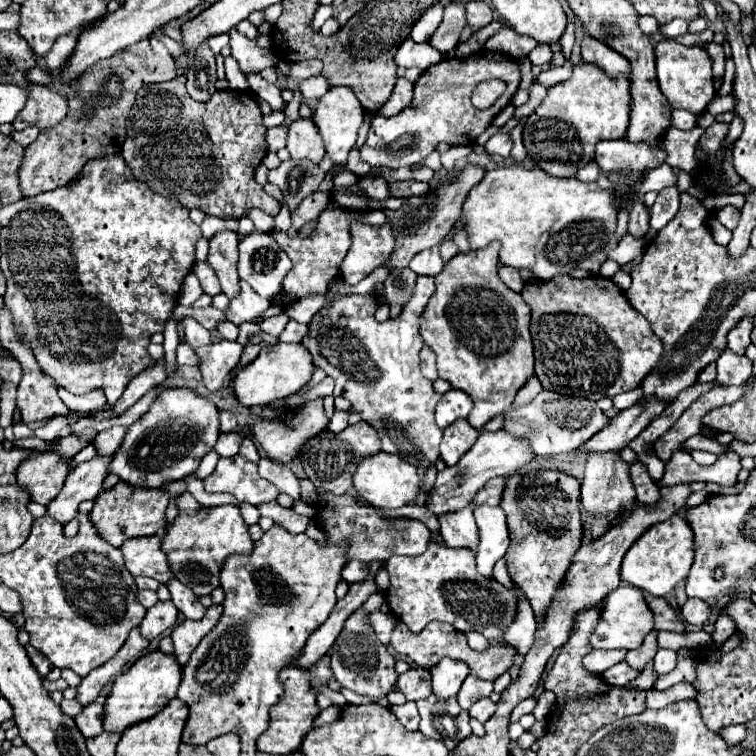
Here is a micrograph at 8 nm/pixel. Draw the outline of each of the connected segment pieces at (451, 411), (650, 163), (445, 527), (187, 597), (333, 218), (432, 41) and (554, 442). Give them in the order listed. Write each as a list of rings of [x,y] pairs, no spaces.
[[[452,389],[444,393],[440,403],[436,405],[436,423],[444,429],[452,425],[456,419],[468,417],[470,409],[472,409],[472,399],[468,397],[468,393],[460,389]]]
[[[600,141],[596,145],[594,161],[602,171],[644,171],[662,165],[666,151],[662,147],[648,147],[646,143],[628,143],[618,141]]]
[[[462,509],[456,513],[444,513],[438,517],[442,539],[446,547],[466,547],[476,553],[478,549],[478,525],[474,521],[472,509]]]
[[[170,581],[168,583],[168,589],[170,589],[170,593],[172,593],[172,601],[174,601],[174,605],[178,607],[178,611],[182,613],[182,615],[186,615],[188,619],[200,619],[200,617],[204,617],[204,613],[206,613],[206,607],[198,601],[198,597],[184,585],[184,583],[180,583],[180,581]]]
[[[326,209],[318,217],[318,223],[316,223],[312,235],[308,235],[308,237],[300,237],[300,235],[290,237],[286,231],[280,231],[280,229],[272,231],[276,243],[292,259],[292,269],[290,269],[288,277],[284,277],[284,289],[280,291],[280,297],[276,297],[276,301],[270,301],[272,307],[286,307],[306,295],[326,295],[330,283],[340,277],[340,261],[344,261],[344,257],[352,245],[352,235],[350,235],[352,221],[360,221],[360,223],[368,223],[368,225],[384,225],[386,215],[380,209],[368,211],[364,215],[350,215],[350,211],[344,211],[344,209]]]
[[[452,1],[450,5],[446,5],[444,19],[442,19],[440,27],[436,29],[436,33],[428,39],[428,45],[438,49],[440,53],[450,51],[458,43],[458,37],[460,37],[460,31],[464,29],[464,25],[466,25],[464,3]]]
[[[546,389],[538,393],[532,403],[504,413],[504,429],[512,433],[512,437],[526,441],[532,453],[536,455],[574,451],[580,445],[584,445],[584,441],[588,441],[592,435],[596,435],[606,423],[608,417],[598,409],[596,401],[582,399],[582,397],[568,397]]]

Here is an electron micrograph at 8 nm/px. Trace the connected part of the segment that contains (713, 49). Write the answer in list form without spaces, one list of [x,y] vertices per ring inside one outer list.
[[[708,43],[708,55],[710,55],[710,59],[712,59],[712,67],[714,67],[714,79],[716,79],[716,83],[714,83],[714,87],[716,87],[716,91],[720,89],[720,85],[722,85],[722,77],[724,77],[724,49],[722,49],[722,45],[720,43]]]

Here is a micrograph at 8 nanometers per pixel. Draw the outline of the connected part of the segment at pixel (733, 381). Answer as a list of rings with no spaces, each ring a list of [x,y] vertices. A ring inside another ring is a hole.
[[[726,349],[718,365],[718,383],[720,385],[744,385],[752,377],[752,361],[746,355],[736,355],[730,349]]]

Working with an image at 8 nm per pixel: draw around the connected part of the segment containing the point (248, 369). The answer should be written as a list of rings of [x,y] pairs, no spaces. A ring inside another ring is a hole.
[[[278,343],[278,345],[266,345],[262,353],[248,365],[240,367],[234,377],[232,377],[232,389],[236,399],[248,407],[248,409],[258,409],[266,407],[272,401],[284,399],[296,391],[300,391],[312,377],[312,357],[308,357],[308,351],[304,345],[296,343]]]

